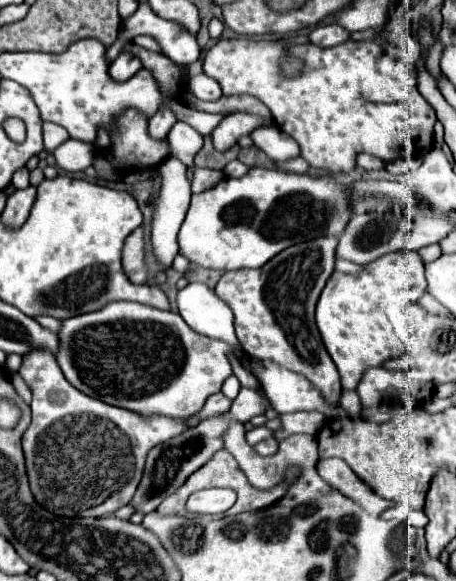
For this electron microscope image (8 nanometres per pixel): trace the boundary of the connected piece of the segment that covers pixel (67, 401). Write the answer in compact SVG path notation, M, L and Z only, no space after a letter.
M48 349L26 353L20 375L32 389L32 423L22 437L30 489L42 507L62 517L104 517L112 515L120 507L126 507L130 503L130 497L134 497L134 489L138 489L138 481L142 479L148 451L154 445L164 443L188 429L180 419L158 415L140 417L132 411L112 407L98 399L82 395L64 379L54 355Z

